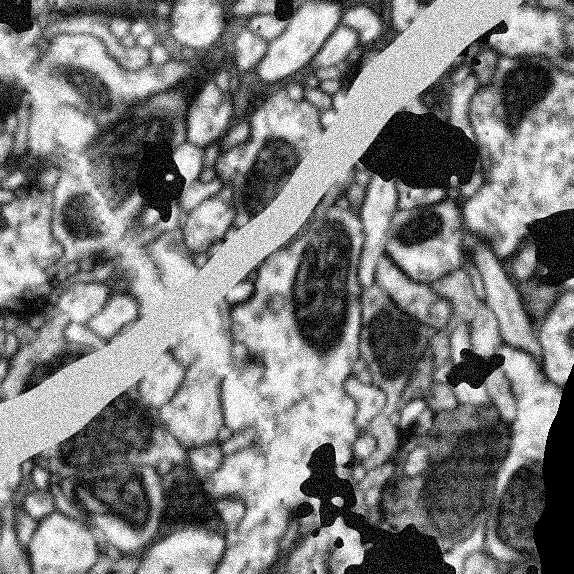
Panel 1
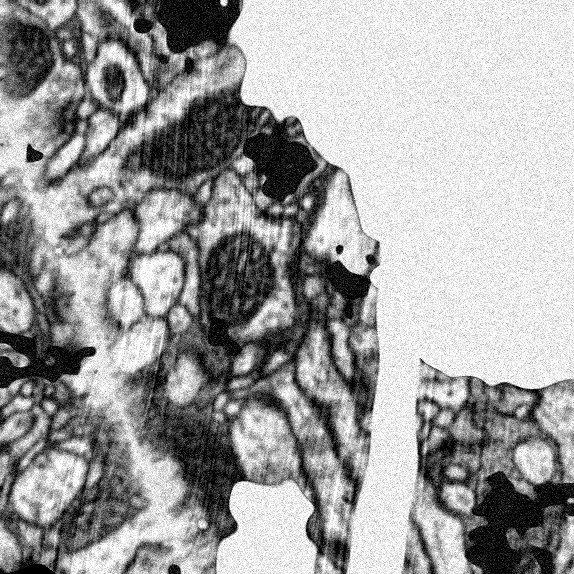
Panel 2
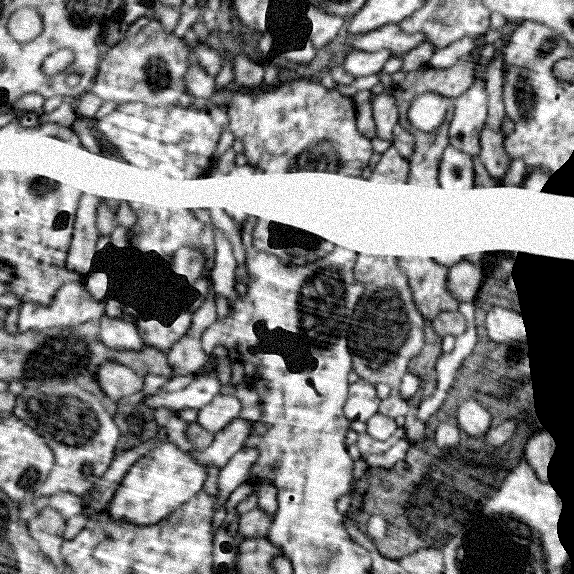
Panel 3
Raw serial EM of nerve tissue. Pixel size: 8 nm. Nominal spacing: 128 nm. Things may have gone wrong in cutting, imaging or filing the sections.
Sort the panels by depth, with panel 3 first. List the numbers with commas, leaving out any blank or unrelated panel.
3, 1, 2

